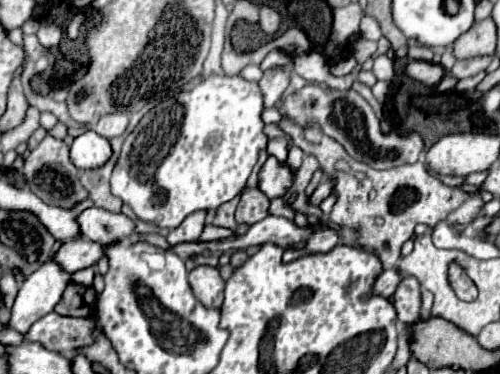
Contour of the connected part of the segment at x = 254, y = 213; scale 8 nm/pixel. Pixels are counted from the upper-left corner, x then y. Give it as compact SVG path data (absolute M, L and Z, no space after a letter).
M246 189L240 195L240 205L236 209L236 221L254 225L268 215L270 199L260 189Z

